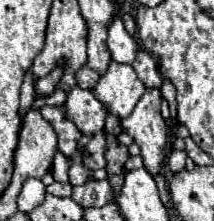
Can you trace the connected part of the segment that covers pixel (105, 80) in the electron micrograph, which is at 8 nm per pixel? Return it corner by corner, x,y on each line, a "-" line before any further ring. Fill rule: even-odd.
109,62
105,76
101,76
97,88
93,90
95,98
109,108
119,112
119,106
135,106
137,100
143,96
145,86
137,78
135,70
129,64
-
121,96
121,98
119,98

